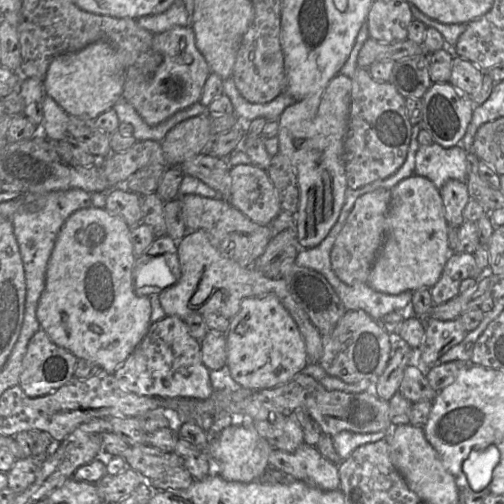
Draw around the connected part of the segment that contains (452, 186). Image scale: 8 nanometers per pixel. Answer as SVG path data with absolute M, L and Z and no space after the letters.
M449 179L439 191L447 223L461 226L464 222L463 210L470 200L467 184L455 179Z

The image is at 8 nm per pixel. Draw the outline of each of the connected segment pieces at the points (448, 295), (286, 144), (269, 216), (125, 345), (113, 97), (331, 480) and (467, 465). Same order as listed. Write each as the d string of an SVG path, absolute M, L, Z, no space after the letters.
M453 252L444 266L442 274L430 289L434 305L443 304L459 293L459 286L466 278L480 279L487 271L476 264L473 254Z
M342 74L333 77L323 91L295 101L278 119L279 152L288 158L296 171L300 188L298 211L295 214L297 240L301 249L319 245L335 225L348 188L344 163L344 142L347 133L352 79Z
M250 163L231 167L229 203L252 221L269 226L282 211L278 192L267 171Z
M90 206L82 208L72 213L62 225L55 241L46 270L45 288L40 296L36 308L36 318L40 328L49 336L56 345L71 352L77 359L84 359L98 365L109 374L114 374L115 370L126 360L135 350L143 338L148 333L151 323L151 301L149 296L138 295L134 288L134 267L136 255L130 237L130 227L124 219L118 215L113 215L105 208Z
M99 41L80 51L54 58L42 83L45 94L69 116L95 120L122 98L125 78L126 68L116 49L109 42Z
M303 443L295 452L273 449L269 468L282 471L288 479L302 481L325 491L339 489L339 464L332 463L315 446Z
M493 445L471 450L462 463L462 471L472 490L479 491L488 486L499 458L499 450Z

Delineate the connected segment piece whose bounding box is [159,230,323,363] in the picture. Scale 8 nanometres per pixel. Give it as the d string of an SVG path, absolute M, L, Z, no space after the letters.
M204 230L187 231L177 242L180 262L179 281L164 289L159 300L166 315L184 320L192 315L216 313L231 320L240 310L241 302L248 297L275 294L295 320L305 342L309 363L319 363L323 354L322 335L310 321L306 312L294 300L284 279L270 279L253 267L243 267L222 255Z

